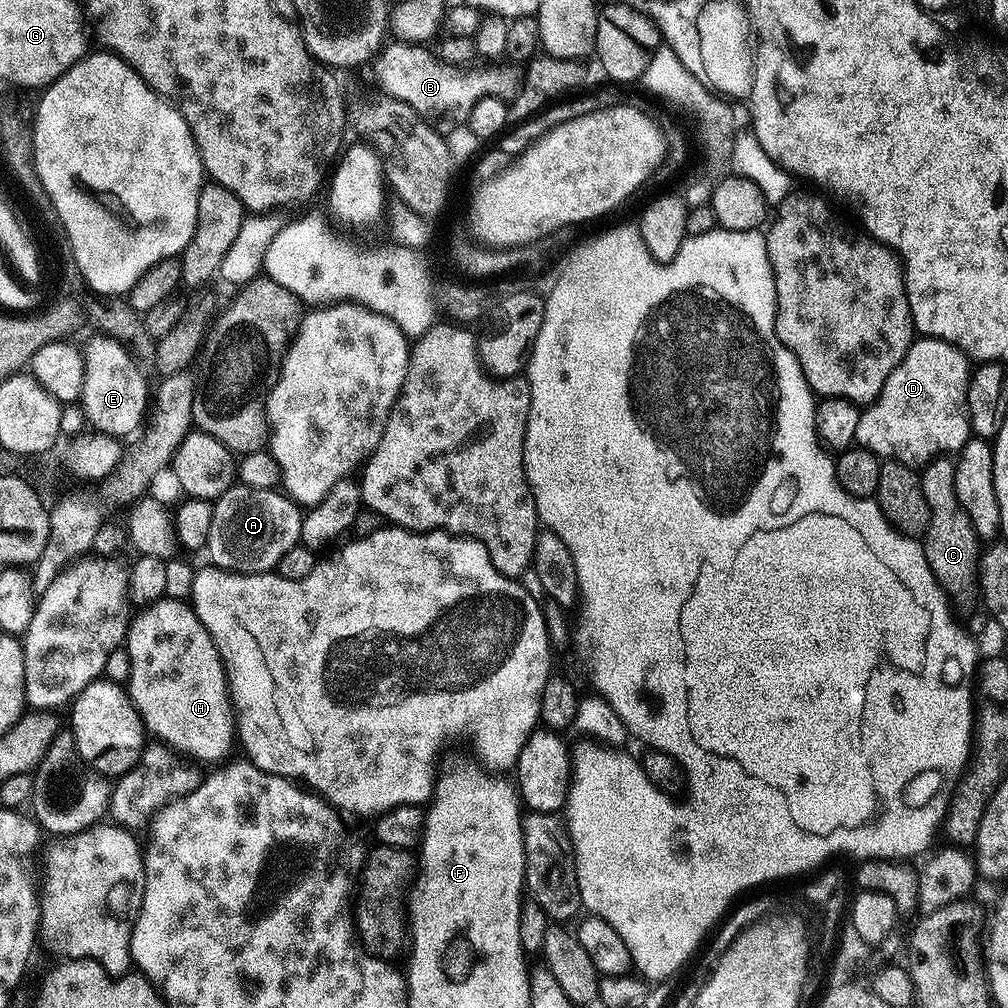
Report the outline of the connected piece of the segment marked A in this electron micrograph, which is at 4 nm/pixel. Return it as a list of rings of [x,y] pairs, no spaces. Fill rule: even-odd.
[[[239,482],[233,483],[213,503],[214,517],[210,522],[210,538],[206,554],[210,556],[211,565],[228,572],[262,573],[273,571],[279,567],[283,554],[300,543],[301,507],[285,493],[271,488],[248,488]]]

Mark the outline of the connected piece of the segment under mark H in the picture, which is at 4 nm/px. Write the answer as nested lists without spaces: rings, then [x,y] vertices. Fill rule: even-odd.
[[[161,598],[153,601],[147,606],[139,609],[140,613],[131,617],[128,634],[126,637],[126,651],[128,657],[132,659],[132,673],[126,685],[126,691],[130,699],[134,702],[138,710],[145,729],[149,733],[152,732],[157,741],[167,744],[170,748],[185,754],[187,757],[193,758],[195,761],[200,760],[216,760],[212,762],[220,762],[229,755],[232,744],[234,748],[234,733],[236,731],[236,722],[232,711],[232,699],[228,697],[228,677],[224,674],[224,660],[218,654],[218,650],[214,646],[214,642],[210,638],[210,634],[206,630],[206,626],[202,626],[202,622],[196,617],[196,609],[191,603],[182,600],[170,600]]]

